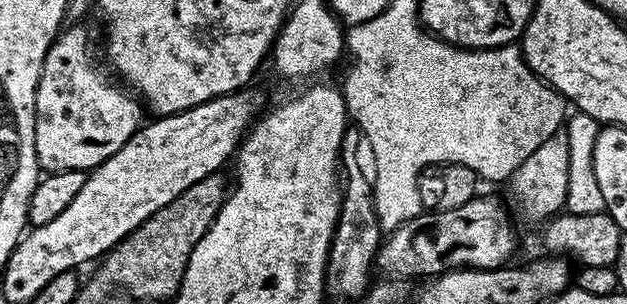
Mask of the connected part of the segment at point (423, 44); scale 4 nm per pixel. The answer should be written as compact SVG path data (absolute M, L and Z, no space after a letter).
M364 20L360 24L350 26L345 31L344 42L348 47L348 54L351 54L358 63L346 74L346 83L341 83L340 89L343 98L346 99L346 113L356 125L362 129L362 134L366 137L366 142L370 145L370 154L374 157L374 170L372 166L372 181L374 183L374 207L378 223L383 231L394 230L400 224L412 220L417 214L423 213L424 207L421 202L421 185L418 177L422 174L425 166L437 167L439 164L454 163L456 165L467 165L474 169L477 177L494 178L498 170L511 172L517 169L522 161L528 159L544 140L548 139L558 127L563 125L567 117L567 103L557 90L550 87L547 82L542 81L533 70L528 68L528 64L522 59L522 51L517 45L497 46L487 50L467 50L465 46L453 46L451 42L446 42L443 38L438 38L430 33L421 21L414 22L386 22L387 20Z

